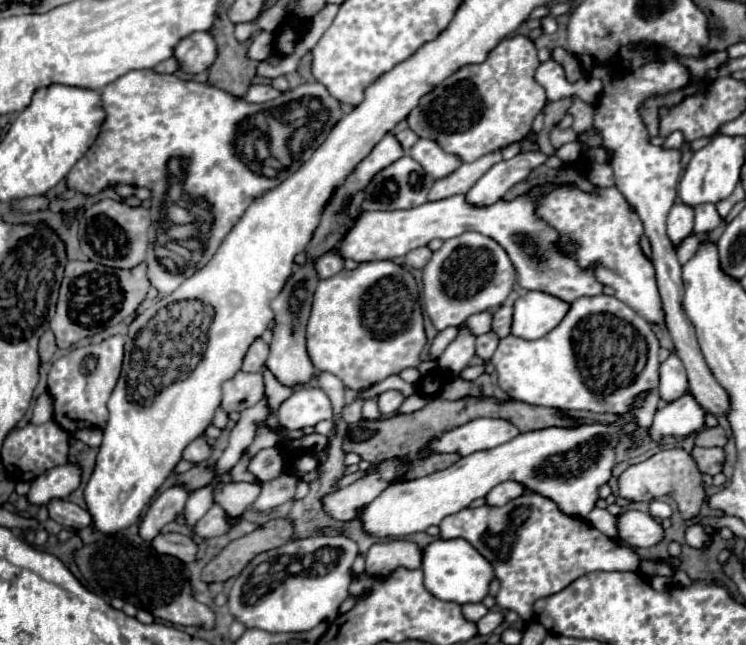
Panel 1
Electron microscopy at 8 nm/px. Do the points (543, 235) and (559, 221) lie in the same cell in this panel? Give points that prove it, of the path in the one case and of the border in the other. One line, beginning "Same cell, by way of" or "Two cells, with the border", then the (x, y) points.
Two cells, with the border (536, 205), (535, 212), (537, 216), (542, 218), (542, 221), (545, 221), (554, 231), (557, 231), (556, 247), (558, 247), (563, 255)

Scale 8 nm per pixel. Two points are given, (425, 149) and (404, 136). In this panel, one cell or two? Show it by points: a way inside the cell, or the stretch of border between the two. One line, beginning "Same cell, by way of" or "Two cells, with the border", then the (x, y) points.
Two cells, with the border (408, 154), (410, 152), (410, 149), (416, 144), (416, 141), (418, 141), (418, 139), (421, 138)

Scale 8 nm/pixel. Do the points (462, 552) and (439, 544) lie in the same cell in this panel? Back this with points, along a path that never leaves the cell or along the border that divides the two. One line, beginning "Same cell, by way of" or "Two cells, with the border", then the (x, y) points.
Same cell, by way of (451, 552)

